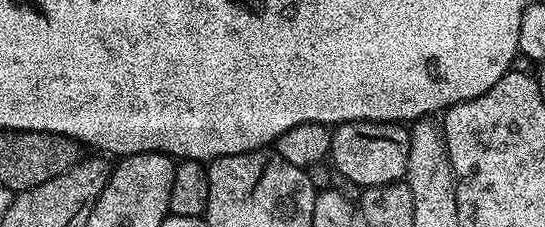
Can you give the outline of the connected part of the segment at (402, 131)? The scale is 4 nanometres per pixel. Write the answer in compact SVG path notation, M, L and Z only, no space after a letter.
M360 121L334 126L331 135L330 164L334 172L358 187L388 185L406 178L411 134L399 123Z

